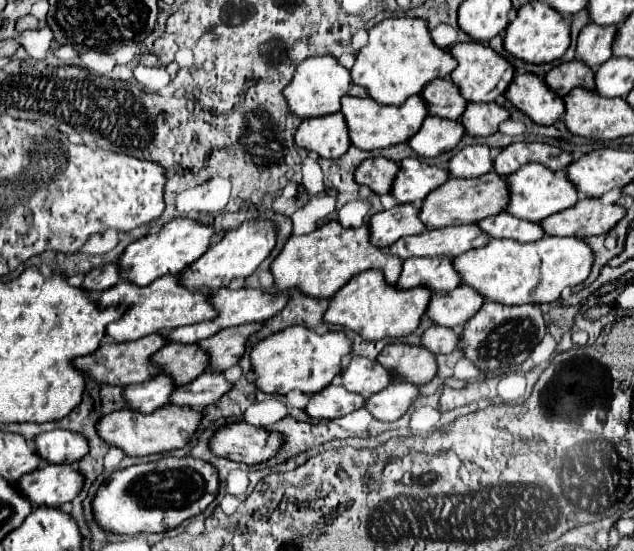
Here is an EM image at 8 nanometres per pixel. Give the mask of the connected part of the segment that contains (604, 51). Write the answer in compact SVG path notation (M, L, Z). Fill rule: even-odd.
M587 23L579 37L577 37L577 57L589 65L591 69L601 63L605 63L613 53L611 53L611 43L615 39L615 31L617 27L601 27L601 25L595 25L595 23Z

